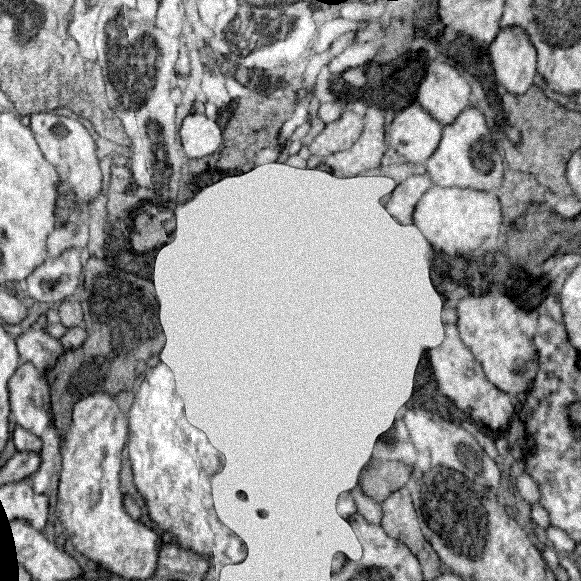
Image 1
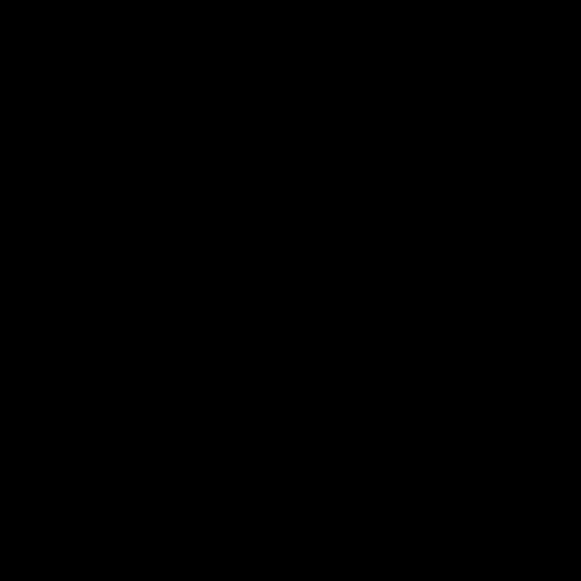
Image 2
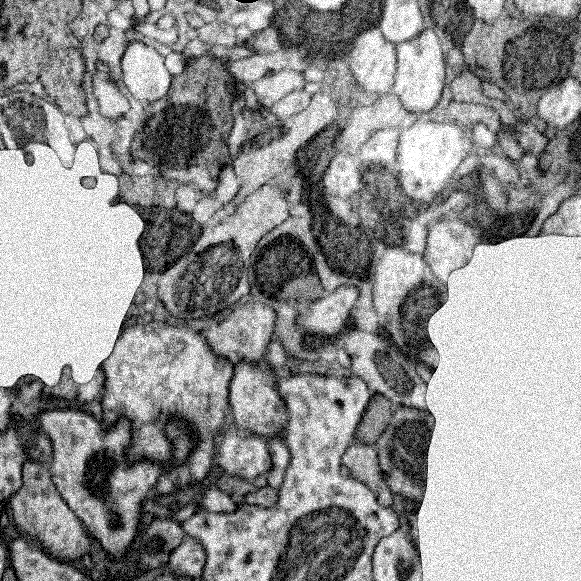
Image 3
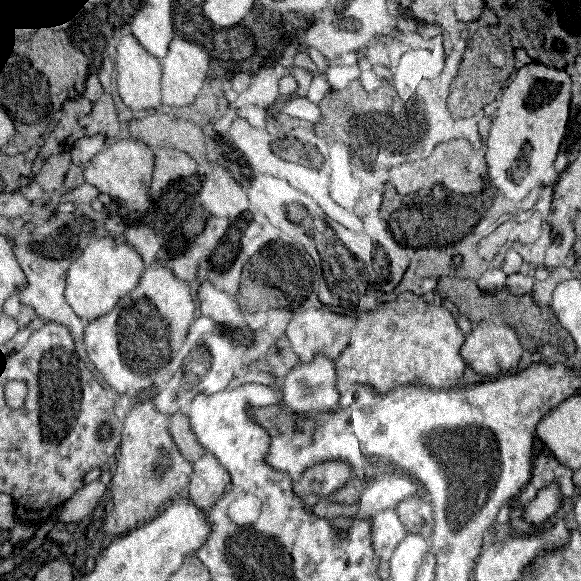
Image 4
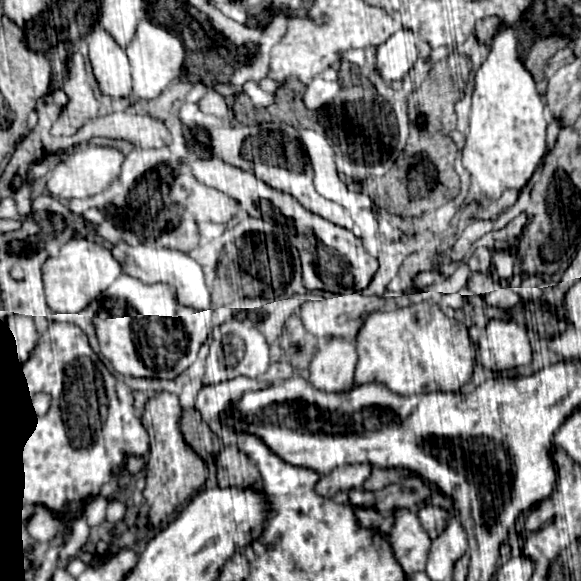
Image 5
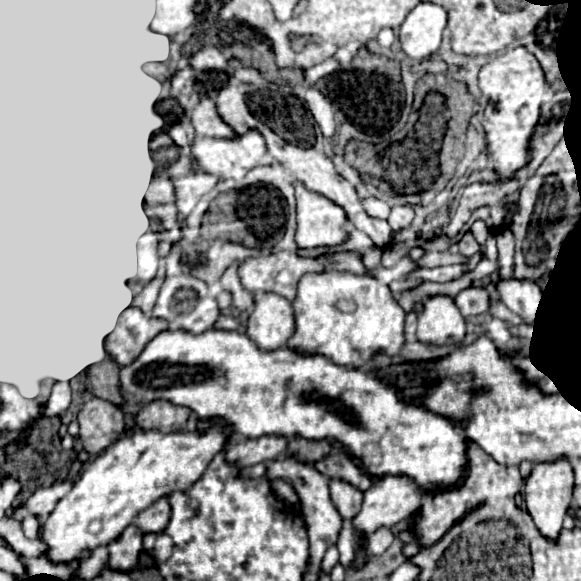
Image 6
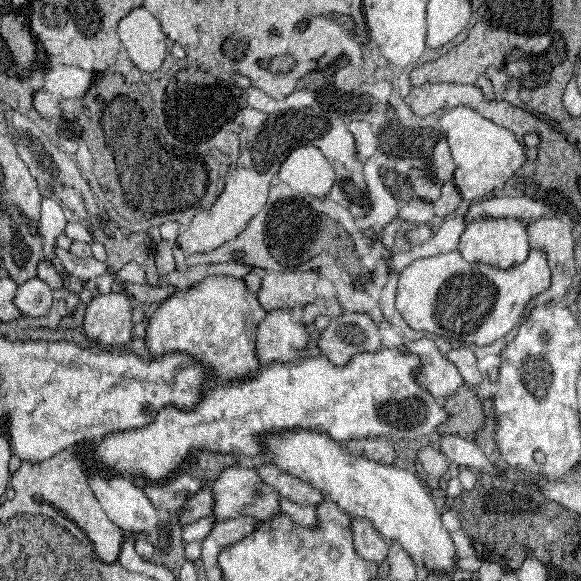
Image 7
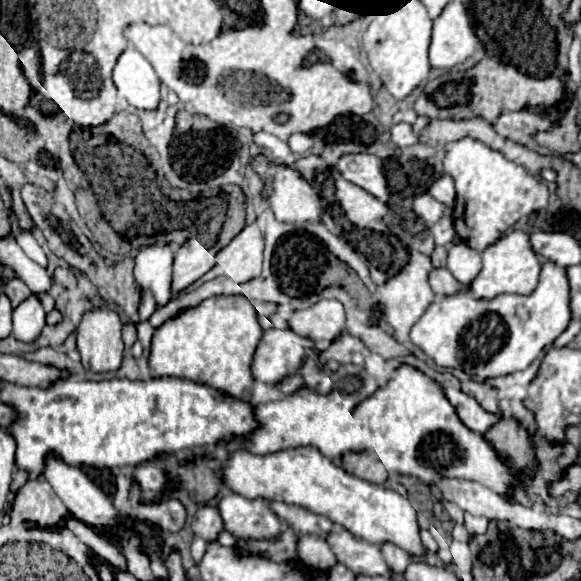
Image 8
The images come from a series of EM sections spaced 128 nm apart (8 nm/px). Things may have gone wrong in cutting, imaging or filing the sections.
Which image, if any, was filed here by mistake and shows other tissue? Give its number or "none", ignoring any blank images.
none

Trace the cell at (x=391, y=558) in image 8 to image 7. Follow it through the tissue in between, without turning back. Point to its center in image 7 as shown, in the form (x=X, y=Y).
(x=402, y=570)

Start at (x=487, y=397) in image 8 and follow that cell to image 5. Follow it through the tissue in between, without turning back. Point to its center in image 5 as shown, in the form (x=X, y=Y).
(x=174, y=471)

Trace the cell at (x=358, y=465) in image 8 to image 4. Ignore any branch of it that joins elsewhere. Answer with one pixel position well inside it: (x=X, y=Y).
(x=208, y=484)

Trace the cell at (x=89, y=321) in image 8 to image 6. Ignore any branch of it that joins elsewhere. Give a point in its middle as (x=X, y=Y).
(x=440, y=322)

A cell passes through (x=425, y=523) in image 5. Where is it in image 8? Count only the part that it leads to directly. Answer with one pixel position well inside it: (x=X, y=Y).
(x=207, y=524)

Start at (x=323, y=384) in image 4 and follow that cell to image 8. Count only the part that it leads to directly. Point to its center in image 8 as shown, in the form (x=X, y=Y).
(x=280, y=351)

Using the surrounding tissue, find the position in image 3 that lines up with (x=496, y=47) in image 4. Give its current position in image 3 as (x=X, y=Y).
(x=65, y=66)

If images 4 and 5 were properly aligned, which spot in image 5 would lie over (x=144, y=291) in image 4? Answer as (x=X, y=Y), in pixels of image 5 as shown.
(x=127, y=296)

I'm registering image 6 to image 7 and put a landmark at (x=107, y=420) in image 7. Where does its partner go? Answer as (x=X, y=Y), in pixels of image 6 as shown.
(x=430, y=407)

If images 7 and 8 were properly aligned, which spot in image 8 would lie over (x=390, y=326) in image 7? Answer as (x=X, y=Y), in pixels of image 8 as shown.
(x=399, y=371)

